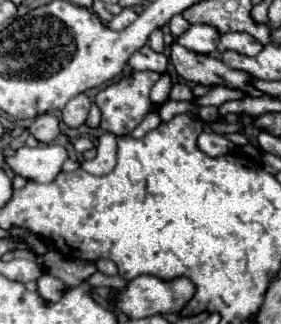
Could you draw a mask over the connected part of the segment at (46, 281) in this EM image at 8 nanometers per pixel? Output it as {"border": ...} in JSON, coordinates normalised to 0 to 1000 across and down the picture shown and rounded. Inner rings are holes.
{"border":[[[181,846],[146,852],[146,858],[132,864],[132,883],[139,883],[139,907],[146,907],[153,926],[167,926],[174,938],[181,938],[181,926],[210,926],[210,920],[224,914],[224,901],[231,901],[231,877],[224,877],[210,858],[181,852]]]}

